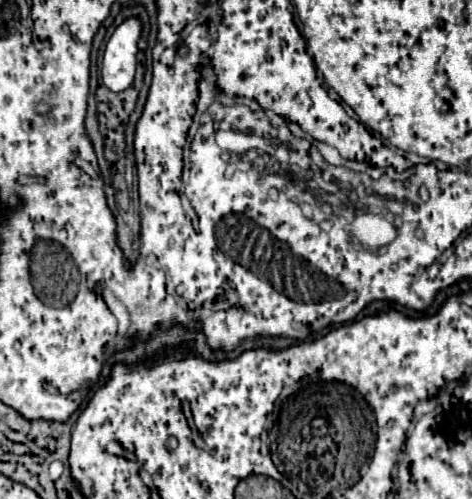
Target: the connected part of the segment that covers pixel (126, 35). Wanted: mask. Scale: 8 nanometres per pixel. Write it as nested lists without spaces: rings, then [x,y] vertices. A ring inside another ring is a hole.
[[[129,17],[115,27],[105,45],[101,77],[111,91],[125,91],[133,83],[141,27],[139,17]]]

